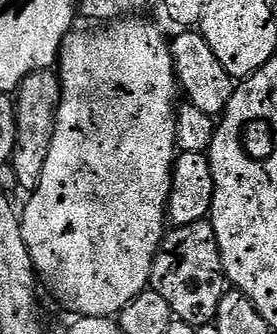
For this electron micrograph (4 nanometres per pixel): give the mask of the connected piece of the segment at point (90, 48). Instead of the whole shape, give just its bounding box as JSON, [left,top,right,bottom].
[20,16,180,318]

